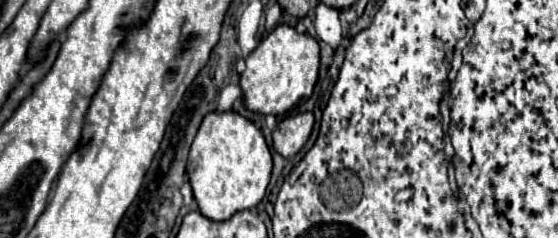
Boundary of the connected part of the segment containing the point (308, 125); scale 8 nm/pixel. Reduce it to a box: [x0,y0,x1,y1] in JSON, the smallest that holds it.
[272,113,314,159]

